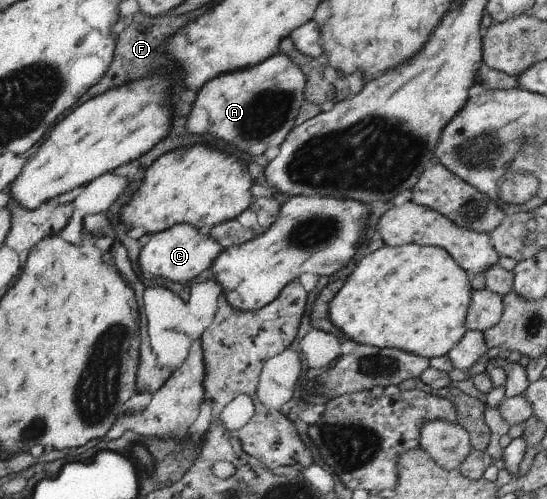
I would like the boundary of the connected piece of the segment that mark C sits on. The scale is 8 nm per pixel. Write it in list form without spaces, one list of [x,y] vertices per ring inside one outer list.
[[[179,224],[151,238],[151,242],[141,250],[139,262],[141,262],[141,270],[145,274],[151,274],[153,280],[165,278],[173,282],[187,283],[197,278],[201,272],[213,268],[215,260],[224,250],[225,248],[209,232],[201,232],[191,224]]]

